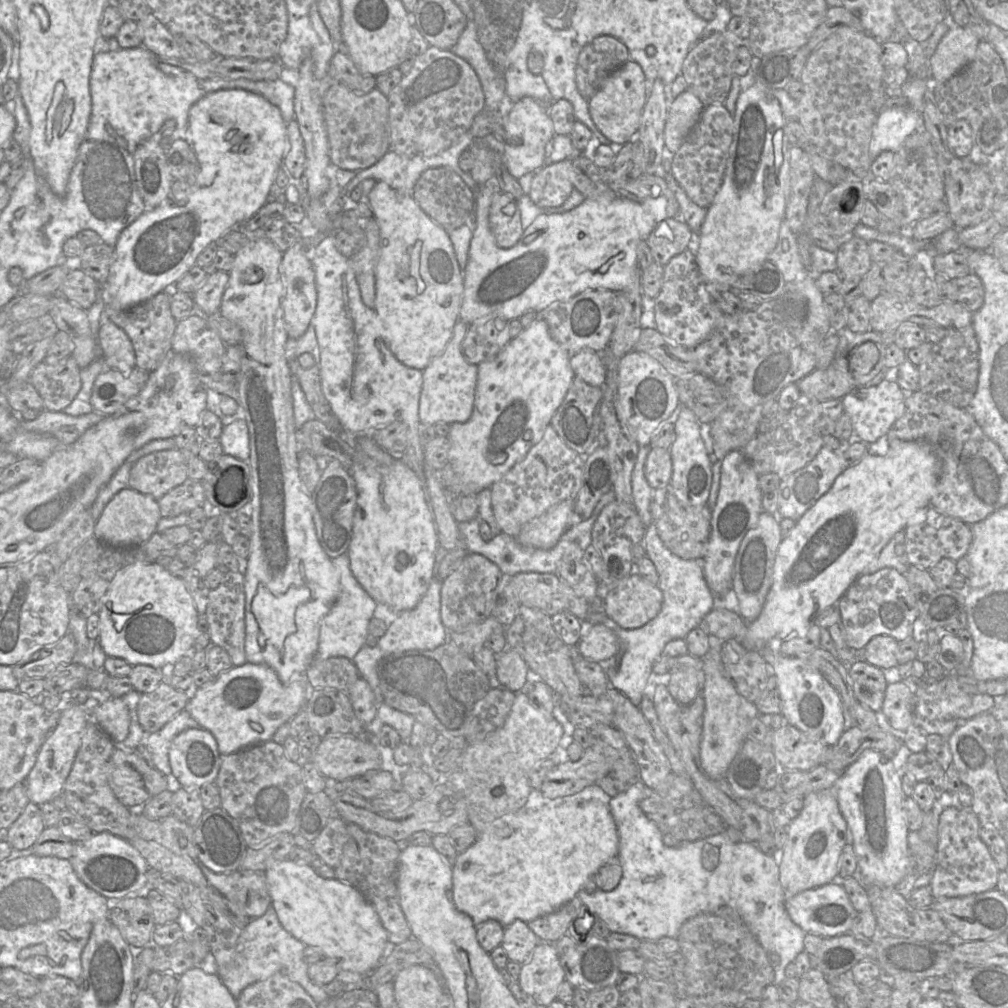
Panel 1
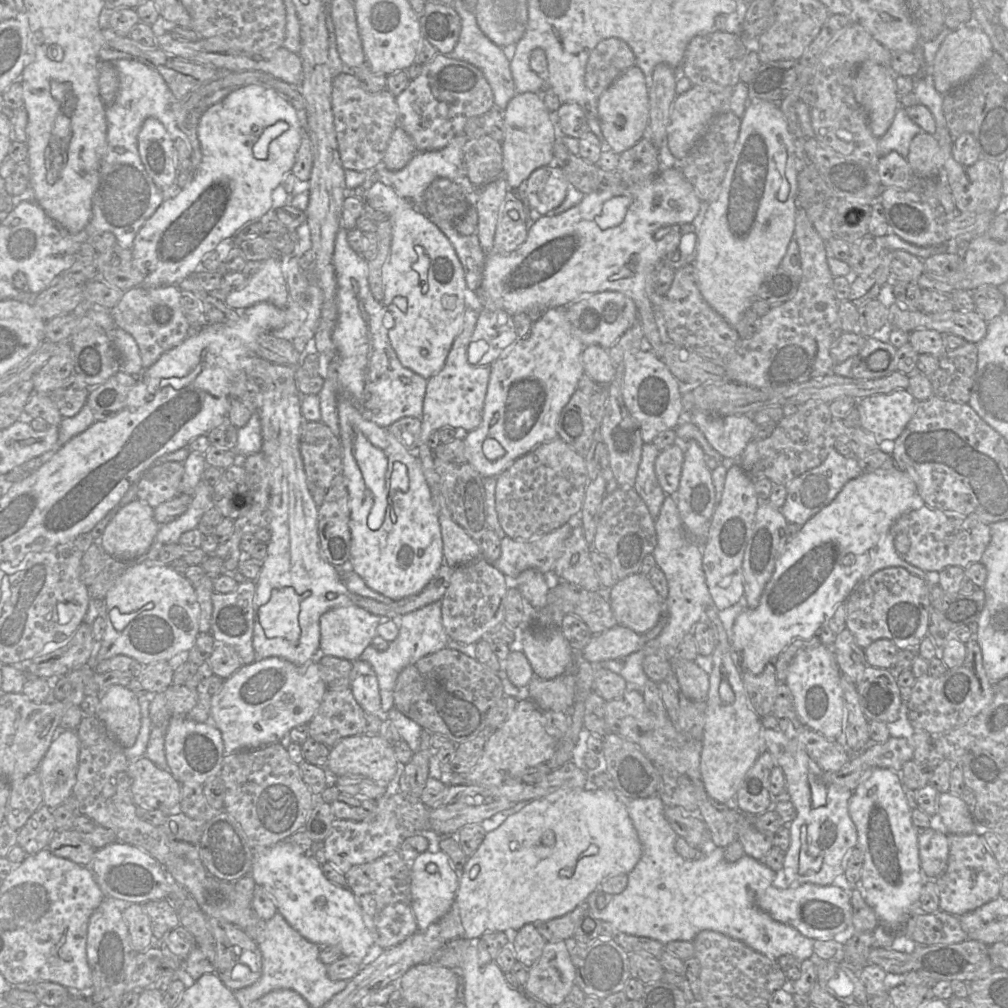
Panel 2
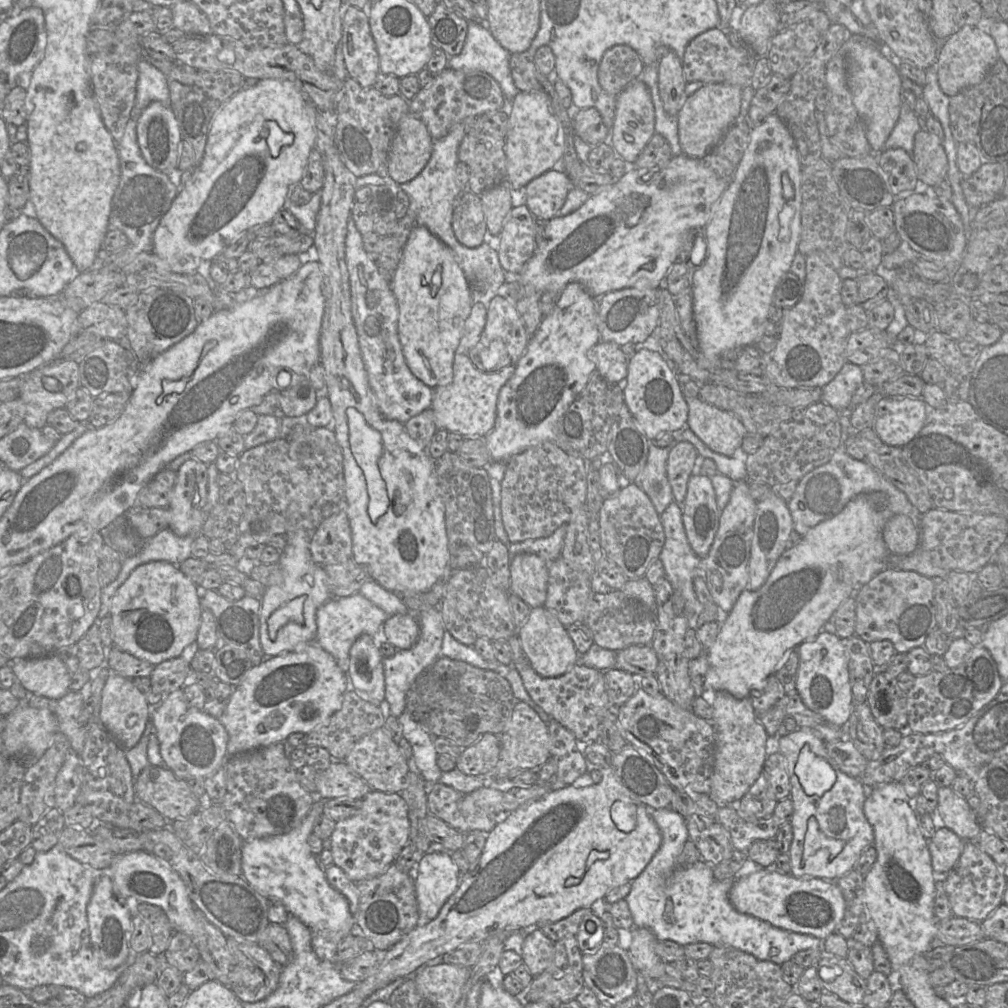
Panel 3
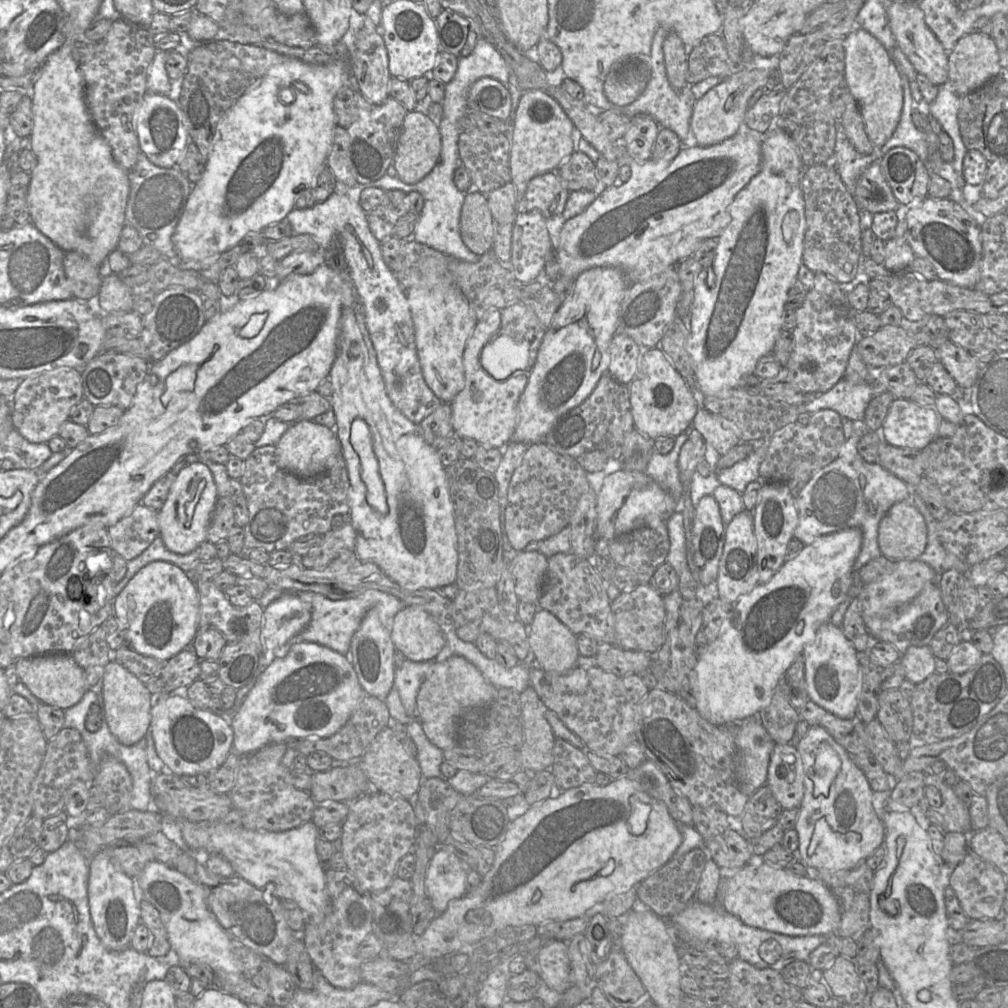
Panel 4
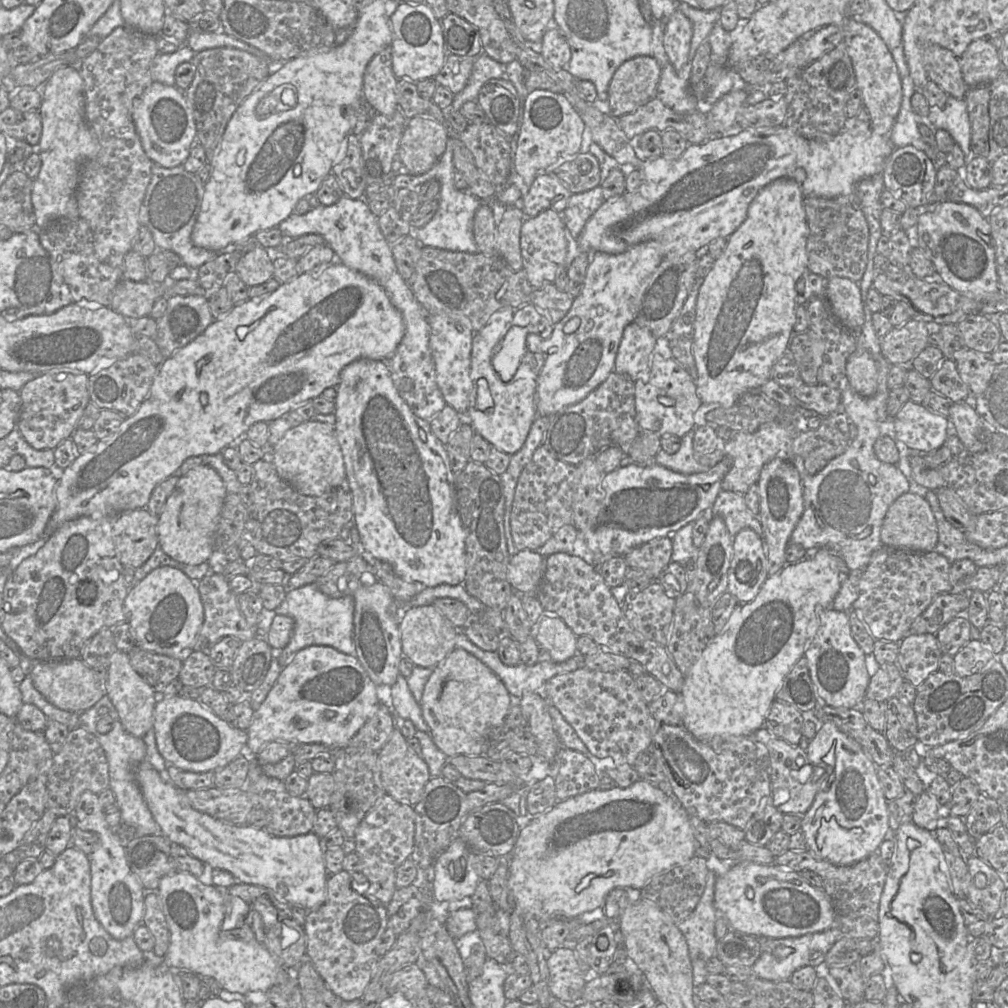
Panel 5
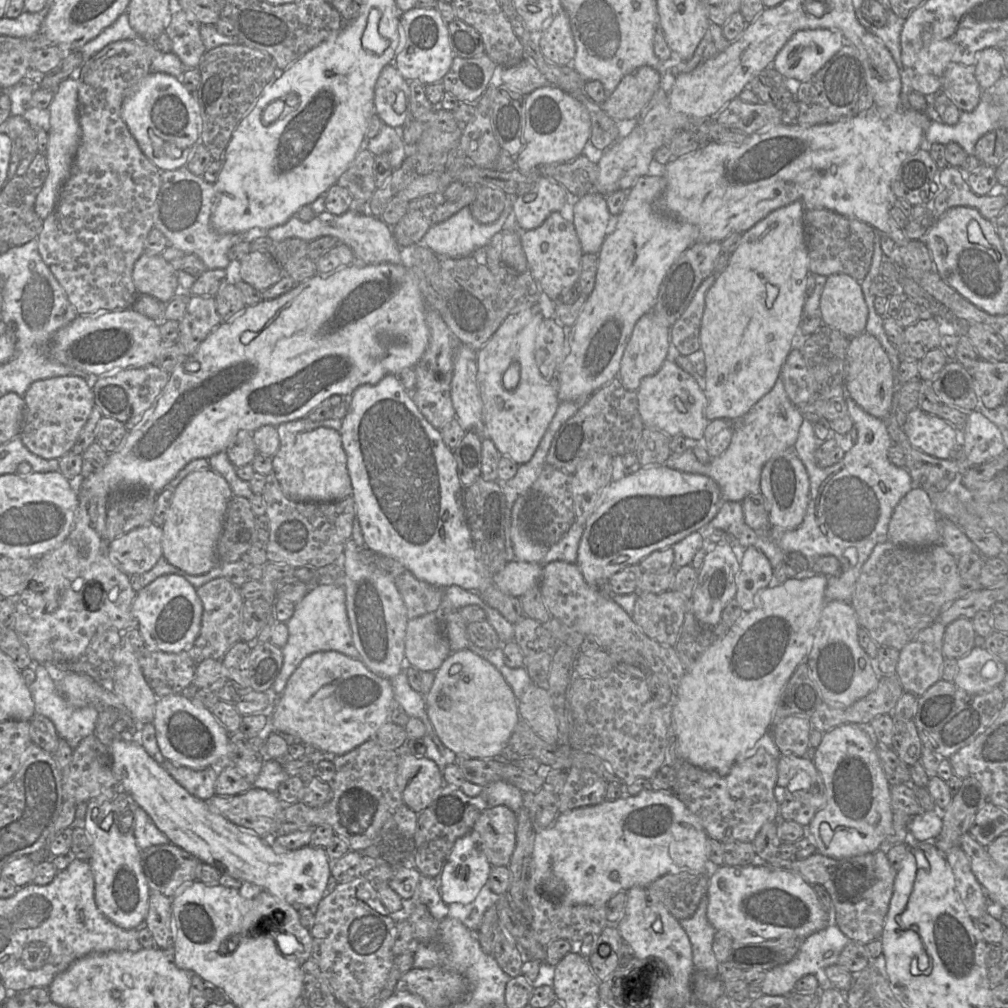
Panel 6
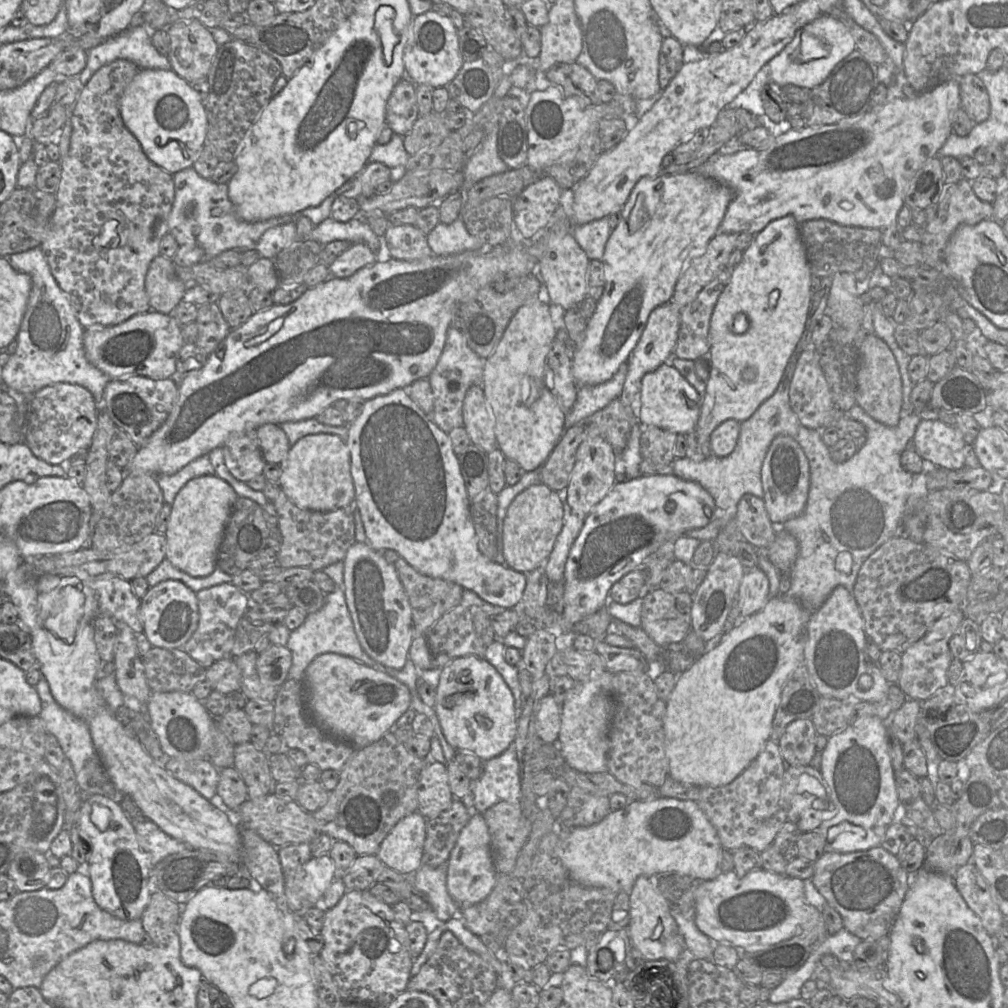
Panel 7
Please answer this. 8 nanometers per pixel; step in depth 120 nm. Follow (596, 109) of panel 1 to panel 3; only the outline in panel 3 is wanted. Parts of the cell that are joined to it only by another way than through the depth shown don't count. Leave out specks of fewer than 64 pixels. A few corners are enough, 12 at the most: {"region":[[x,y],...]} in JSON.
{"region":[[646,84],[616,97],[612,146],[634,163],[655,133]]}

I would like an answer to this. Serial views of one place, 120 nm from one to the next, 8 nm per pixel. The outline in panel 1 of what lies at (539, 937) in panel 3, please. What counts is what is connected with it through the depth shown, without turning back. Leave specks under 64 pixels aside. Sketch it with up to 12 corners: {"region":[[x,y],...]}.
{"region":[[520,919],[504,928],[501,946],[523,964],[540,939]]}

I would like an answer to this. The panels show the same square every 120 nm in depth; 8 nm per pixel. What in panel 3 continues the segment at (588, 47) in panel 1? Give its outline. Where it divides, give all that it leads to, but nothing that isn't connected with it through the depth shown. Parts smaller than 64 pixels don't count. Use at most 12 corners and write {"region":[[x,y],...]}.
{"region":[[614,45],[602,56],[598,82],[617,96],[644,70],[630,46]]}

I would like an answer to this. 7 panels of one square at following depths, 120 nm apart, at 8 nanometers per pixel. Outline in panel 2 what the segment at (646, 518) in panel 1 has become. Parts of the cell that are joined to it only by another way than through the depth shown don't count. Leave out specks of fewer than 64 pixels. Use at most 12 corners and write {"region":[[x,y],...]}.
{"region":[[643,444],[633,486],[653,520],[666,496],[658,482],[654,462],[659,452]]}

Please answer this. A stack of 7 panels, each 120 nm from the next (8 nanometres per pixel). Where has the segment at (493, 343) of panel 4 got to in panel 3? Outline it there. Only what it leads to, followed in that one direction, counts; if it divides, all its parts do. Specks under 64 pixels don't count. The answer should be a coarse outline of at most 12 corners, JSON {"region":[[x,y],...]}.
{"region":[[495,295],[471,350],[485,372],[516,365],[531,335],[515,307]]}

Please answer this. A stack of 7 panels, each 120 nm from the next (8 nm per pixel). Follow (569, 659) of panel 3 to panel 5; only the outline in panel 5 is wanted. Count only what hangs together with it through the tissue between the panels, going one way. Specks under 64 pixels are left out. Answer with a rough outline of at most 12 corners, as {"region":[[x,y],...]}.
{"region":[[546,611],[534,638],[552,662],[578,653],[578,636]]}

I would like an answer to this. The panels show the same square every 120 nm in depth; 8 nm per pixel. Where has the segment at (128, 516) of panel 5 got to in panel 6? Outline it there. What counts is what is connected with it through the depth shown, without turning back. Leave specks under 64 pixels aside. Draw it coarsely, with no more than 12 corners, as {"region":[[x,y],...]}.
{"region":[[150,522],[109,543],[128,576],[151,570],[162,527]]}

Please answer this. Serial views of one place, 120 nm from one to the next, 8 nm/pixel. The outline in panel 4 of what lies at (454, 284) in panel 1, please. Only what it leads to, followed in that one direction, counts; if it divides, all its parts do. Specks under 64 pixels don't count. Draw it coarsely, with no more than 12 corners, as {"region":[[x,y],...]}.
{"region":[[457,287],[405,289],[424,380],[450,404],[476,324]]}

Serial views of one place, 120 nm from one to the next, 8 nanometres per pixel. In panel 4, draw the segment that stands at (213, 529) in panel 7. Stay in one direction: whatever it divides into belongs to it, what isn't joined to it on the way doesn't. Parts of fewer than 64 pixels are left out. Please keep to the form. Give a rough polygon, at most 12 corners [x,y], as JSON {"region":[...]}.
{"region":[[202,460],[183,468],[158,512],[159,536],[198,549],[218,498]]}

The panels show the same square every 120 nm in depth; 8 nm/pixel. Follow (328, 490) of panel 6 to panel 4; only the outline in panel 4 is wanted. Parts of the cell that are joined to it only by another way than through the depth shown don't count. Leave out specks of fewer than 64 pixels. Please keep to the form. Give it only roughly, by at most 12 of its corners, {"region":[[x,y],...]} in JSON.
{"region":[[290,424],[275,446],[279,467],[300,478],[342,454],[336,426]]}

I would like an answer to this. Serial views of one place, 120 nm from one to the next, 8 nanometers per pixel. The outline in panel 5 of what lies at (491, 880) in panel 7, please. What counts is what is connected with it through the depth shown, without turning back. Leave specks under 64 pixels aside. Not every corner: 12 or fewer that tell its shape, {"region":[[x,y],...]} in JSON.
{"region":[[457,838],[434,862],[435,901],[471,897],[475,853]]}

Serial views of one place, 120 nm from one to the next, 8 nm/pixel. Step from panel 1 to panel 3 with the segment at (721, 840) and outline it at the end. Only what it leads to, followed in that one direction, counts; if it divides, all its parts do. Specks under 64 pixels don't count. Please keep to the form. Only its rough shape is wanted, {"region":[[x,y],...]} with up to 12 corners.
{"region":[[650,809],[662,841],[624,899],[635,927],[780,966],[823,940],[735,910],[747,858],[717,880],[680,866],[685,819]]}

